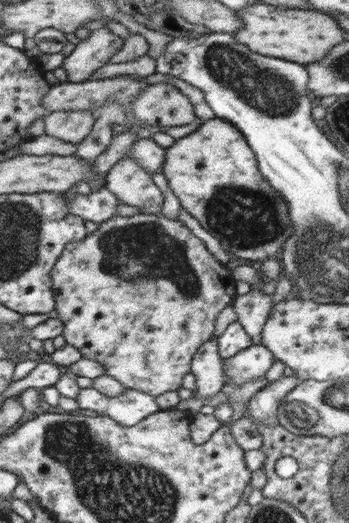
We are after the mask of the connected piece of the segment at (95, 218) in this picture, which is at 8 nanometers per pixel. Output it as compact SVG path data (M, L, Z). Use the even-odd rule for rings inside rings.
M104 185L87 195L76 194L71 190L59 194L66 197L68 212L93 223L101 223L117 215L115 211L117 211L117 205L120 204L117 197Z

